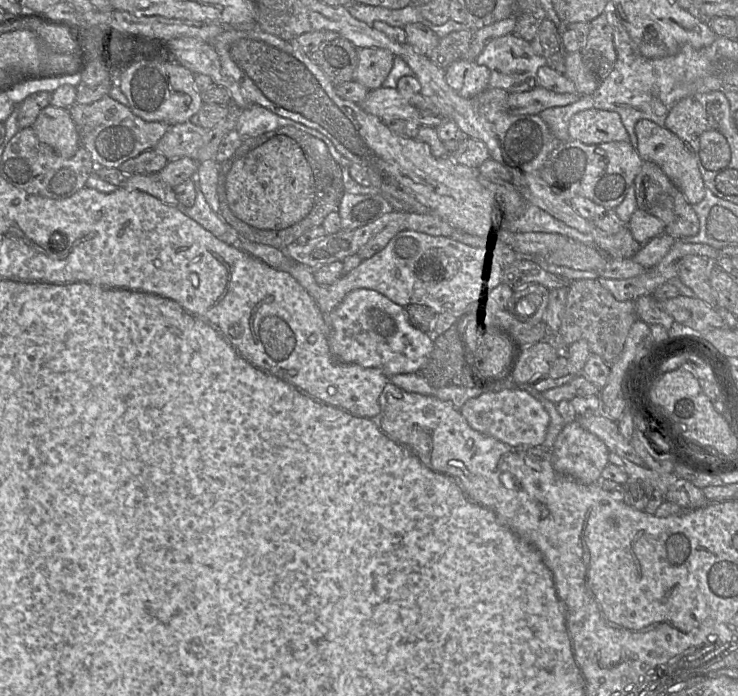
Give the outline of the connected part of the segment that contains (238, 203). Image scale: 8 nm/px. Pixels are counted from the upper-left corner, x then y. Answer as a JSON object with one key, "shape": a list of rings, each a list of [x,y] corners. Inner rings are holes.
{"shape":[[[278,134],[237,160],[226,176],[226,198],[232,213],[258,229],[282,230],[311,211],[315,199],[314,178],[299,144]]]}

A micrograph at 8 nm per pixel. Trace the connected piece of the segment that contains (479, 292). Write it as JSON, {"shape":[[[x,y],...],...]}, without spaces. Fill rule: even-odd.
{"shape":[[[401,230],[394,235],[387,245],[370,258],[343,274],[338,280],[330,285],[320,285],[315,281],[313,269],[305,264],[292,262],[287,266],[278,267],[288,272],[298,283],[312,296],[320,311],[329,314],[352,290],[366,288],[375,290],[393,302],[406,307],[410,304],[429,306],[437,313],[452,313],[469,308],[469,305],[478,301],[498,301],[504,289],[509,286],[509,261],[494,252],[482,250],[456,241],[448,236],[432,236],[426,233]]]}

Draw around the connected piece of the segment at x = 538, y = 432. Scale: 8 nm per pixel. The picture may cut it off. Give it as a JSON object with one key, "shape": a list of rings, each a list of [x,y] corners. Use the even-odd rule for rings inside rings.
{"shape":[[[521,388],[484,391],[468,399],[460,411],[474,430],[511,446],[542,446],[550,422],[550,416],[539,400]]]}

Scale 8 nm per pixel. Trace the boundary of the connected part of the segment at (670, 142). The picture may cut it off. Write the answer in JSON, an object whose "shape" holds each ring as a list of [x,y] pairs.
{"shape":[[[642,119],[635,125],[637,152],[643,161],[656,163],[671,181],[682,191],[692,205],[700,203],[706,194],[697,160],[689,147],[672,131],[661,127],[651,120]]]}

